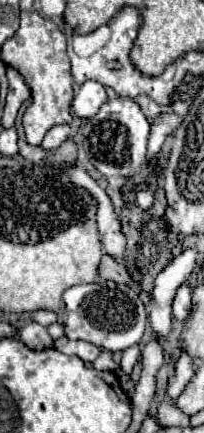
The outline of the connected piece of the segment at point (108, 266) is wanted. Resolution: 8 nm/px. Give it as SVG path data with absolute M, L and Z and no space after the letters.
M104 254L98 266L98 276L106 278L106 280L114 280L114 282L124 282L130 284L130 274L126 272L126 268L122 264L118 264L112 256Z

